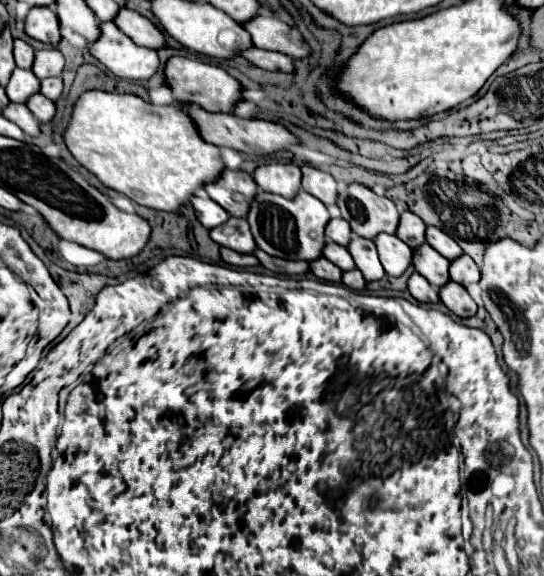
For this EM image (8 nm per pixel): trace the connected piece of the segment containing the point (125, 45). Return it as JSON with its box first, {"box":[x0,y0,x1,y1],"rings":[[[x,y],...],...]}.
{"box":[88,23,160,79],"rings":[[[102,23],[102,37],[96,43],[88,43],[88,47],[94,57],[122,79],[150,79],[160,67],[154,49],[136,45],[114,23]]]}

